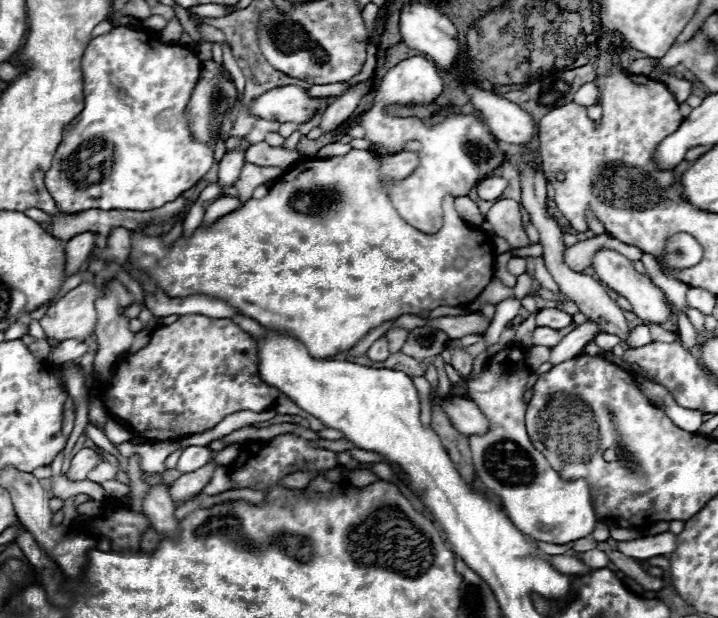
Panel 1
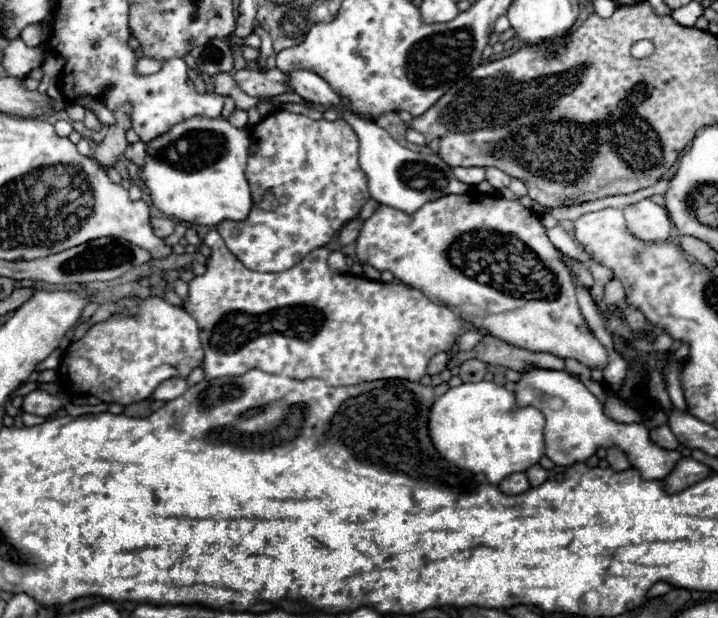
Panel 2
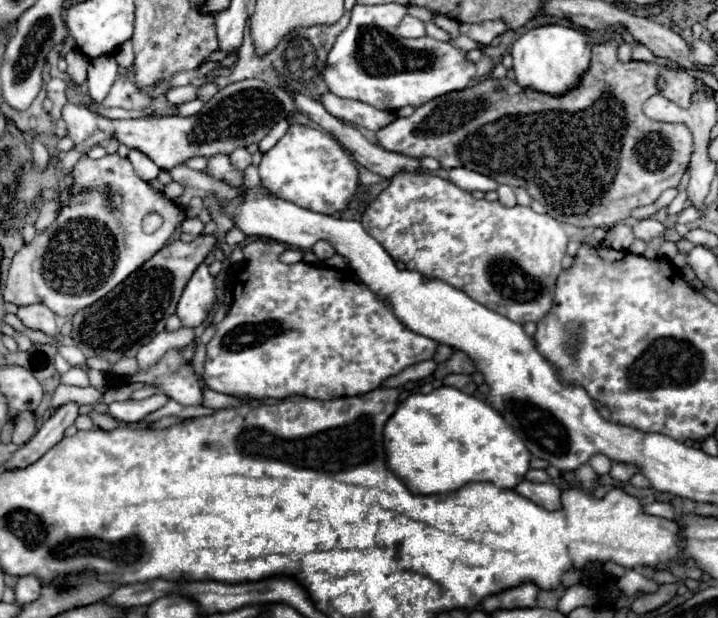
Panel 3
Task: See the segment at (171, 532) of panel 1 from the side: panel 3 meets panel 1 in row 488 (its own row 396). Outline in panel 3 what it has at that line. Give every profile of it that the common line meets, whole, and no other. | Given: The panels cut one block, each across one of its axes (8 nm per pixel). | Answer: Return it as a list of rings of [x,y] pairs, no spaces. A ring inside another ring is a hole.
[[[158,392],[150,398],[144,400],[124,400],[124,402],[112,402],[110,404],[110,414],[116,420],[124,420],[124,422],[138,422],[142,420],[146,414],[162,408],[168,402],[168,396]]]

